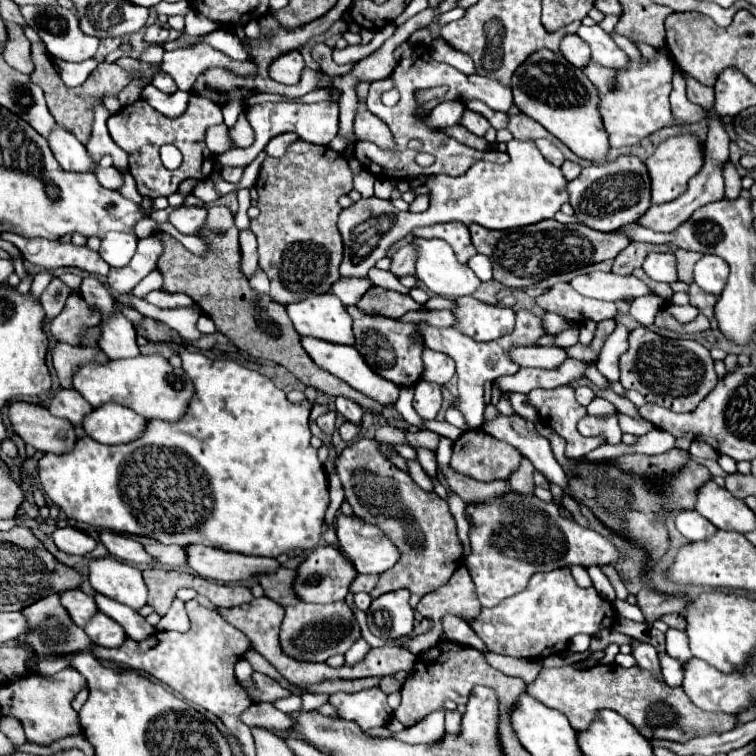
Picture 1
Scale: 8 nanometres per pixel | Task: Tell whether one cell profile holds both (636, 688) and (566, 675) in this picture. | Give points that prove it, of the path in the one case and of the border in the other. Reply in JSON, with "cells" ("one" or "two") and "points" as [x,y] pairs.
{"cells":"one","points":[[601,686]]}

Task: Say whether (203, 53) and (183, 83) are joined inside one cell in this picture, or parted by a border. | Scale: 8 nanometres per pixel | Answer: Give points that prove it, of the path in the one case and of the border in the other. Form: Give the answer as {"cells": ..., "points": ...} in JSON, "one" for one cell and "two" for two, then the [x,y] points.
{"cells":"one","points":[[188,65]]}

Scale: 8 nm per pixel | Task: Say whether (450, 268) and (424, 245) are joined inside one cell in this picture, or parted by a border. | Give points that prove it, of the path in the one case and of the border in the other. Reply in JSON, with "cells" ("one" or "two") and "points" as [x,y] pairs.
{"cells":"one","points":[[435,262]]}

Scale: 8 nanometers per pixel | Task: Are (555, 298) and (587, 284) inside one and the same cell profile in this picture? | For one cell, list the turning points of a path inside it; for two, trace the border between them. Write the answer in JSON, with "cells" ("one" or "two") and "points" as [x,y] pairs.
{"cells":"two","points":[[570,283],[570,285],[577,292],[579,292],[579,294],[582,294],[583,296],[592,299],[611,301],[615,303]]}

